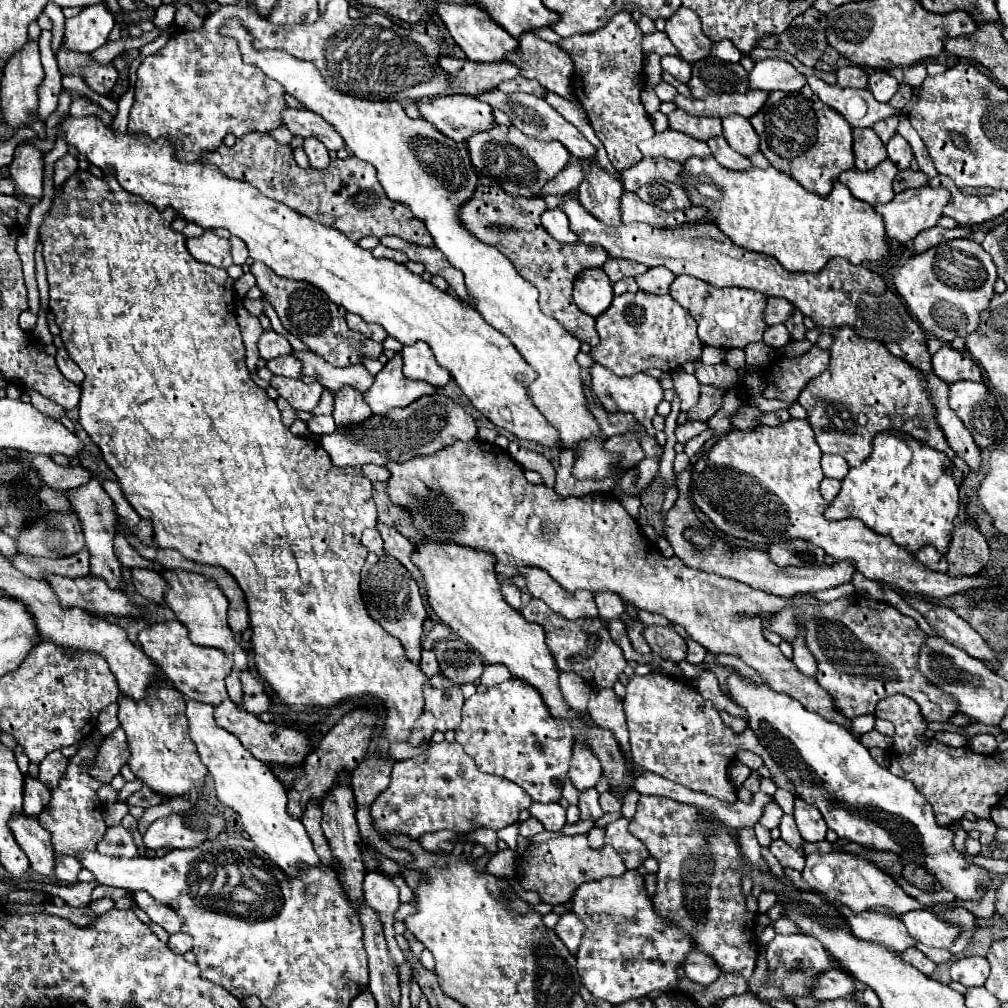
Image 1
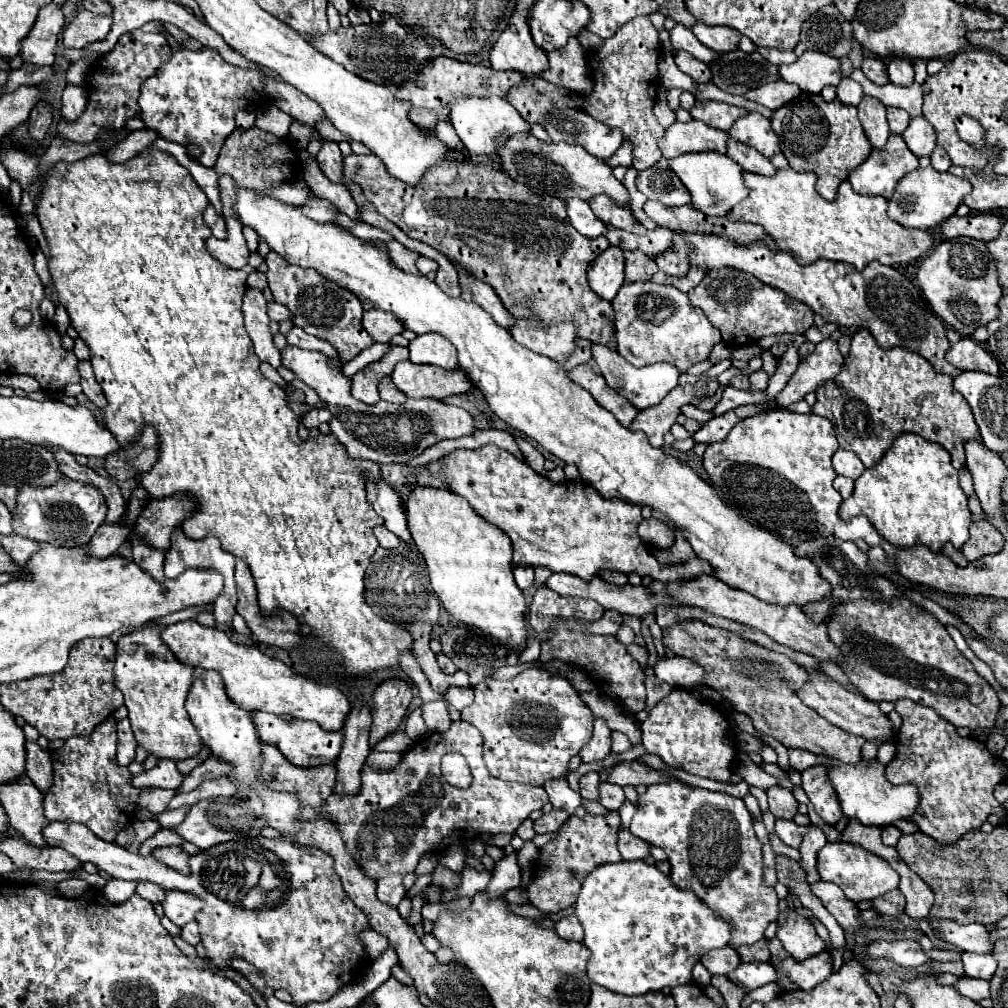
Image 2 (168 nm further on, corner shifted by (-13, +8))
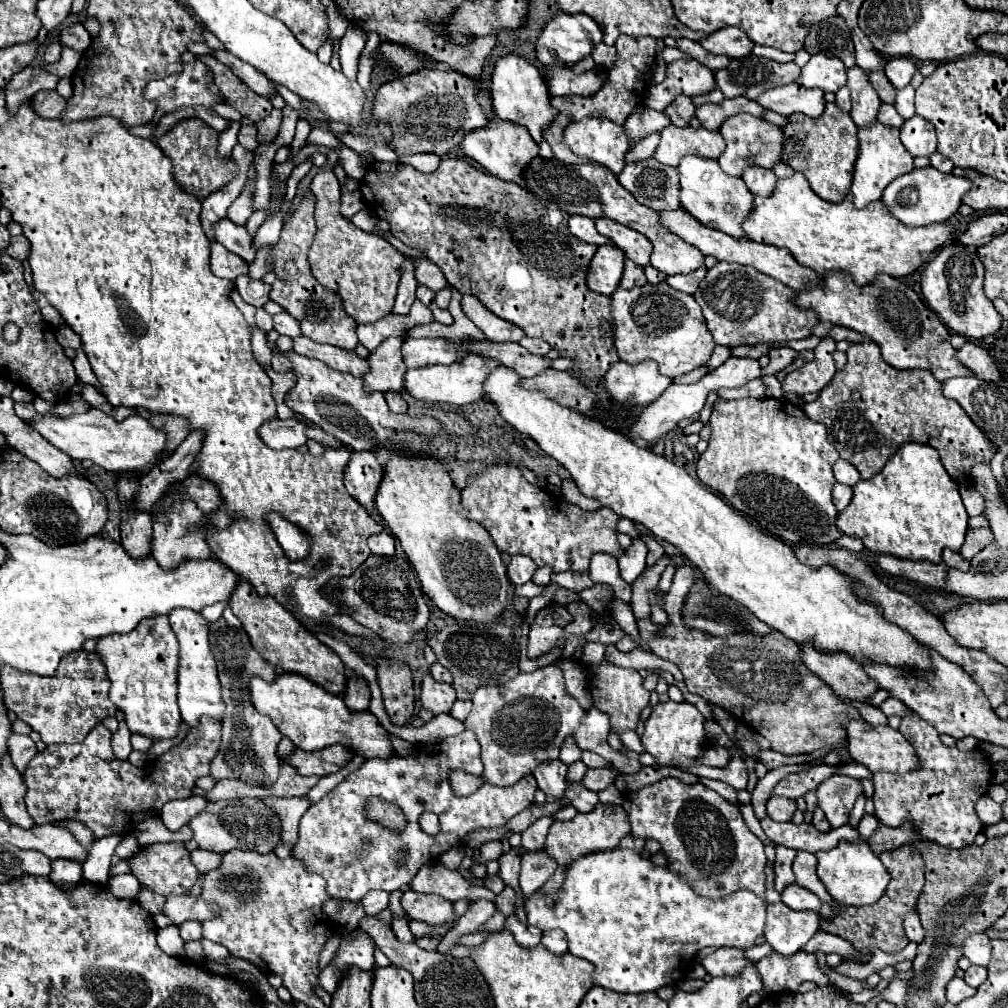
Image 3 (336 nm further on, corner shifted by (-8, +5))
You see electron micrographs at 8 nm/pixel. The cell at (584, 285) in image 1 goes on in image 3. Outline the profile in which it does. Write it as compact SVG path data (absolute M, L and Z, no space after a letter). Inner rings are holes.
M614 244L598 246L598 252L594 254L586 276L588 288L592 292L610 296L620 284L622 268L624 268L624 254L622 250L618 250L618 246Z

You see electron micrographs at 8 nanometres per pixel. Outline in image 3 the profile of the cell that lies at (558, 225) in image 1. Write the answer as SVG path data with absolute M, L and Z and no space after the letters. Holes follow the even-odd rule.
M580 214L570 216L568 228L570 228L570 232L572 232L578 240L582 240L582 242L592 242L592 244L598 244L598 246L610 242L606 236L602 236L602 234L596 232L594 220L590 220L590 218L586 218L586 216L580 216Z

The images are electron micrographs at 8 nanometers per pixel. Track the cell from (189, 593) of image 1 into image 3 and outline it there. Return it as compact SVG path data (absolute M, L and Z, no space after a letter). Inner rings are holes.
M192 500L188 502L174 502L174 506L164 514L158 514L154 520L154 534L152 534L152 556L164 570L174 570L184 560L206 560L212 558L212 552L204 540L206 534L206 516L196 508Z

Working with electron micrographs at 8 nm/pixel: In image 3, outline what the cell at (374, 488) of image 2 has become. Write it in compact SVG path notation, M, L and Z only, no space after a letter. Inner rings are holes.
M352 452L352 458L344 470L344 486L366 510L374 510L374 498L384 478L384 468L370 452Z

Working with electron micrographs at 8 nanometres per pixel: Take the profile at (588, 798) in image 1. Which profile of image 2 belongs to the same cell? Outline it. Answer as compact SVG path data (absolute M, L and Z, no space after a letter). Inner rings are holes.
M589 771L579 779L579 793L583 799L597 799L597 789L599 789L599 773Z

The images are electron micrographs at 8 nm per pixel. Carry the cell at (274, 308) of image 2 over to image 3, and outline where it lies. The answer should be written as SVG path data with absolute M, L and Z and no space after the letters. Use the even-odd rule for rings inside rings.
M286 312L274 314L274 316L272 316L272 320L274 320L274 330L276 330L278 334L290 336L290 338L296 338L296 336L300 336L300 334L302 334L302 332L300 332L298 322L296 322L290 314L286 314Z

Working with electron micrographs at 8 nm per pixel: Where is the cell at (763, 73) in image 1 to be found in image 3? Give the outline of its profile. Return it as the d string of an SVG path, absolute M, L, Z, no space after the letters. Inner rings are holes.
M814 54L802 68L798 80L800 86L820 88L822 92L836 92L846 84L846 66L838 58Z

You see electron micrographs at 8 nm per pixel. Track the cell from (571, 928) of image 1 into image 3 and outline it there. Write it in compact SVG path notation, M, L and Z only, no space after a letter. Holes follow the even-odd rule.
M546 930L542 934L542 944L554 954L566 954L568 952L566 934L562 934L562 930Z

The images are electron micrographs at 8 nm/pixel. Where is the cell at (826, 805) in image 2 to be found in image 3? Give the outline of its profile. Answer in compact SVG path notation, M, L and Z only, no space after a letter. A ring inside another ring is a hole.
M850 776L826 778L816 788L818 808L822 808L832 828L838 828L848 822L852 806L862 793L863 786L860 781Z

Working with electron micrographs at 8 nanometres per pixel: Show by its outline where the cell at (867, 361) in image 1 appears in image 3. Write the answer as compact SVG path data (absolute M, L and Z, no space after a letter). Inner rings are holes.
M864 340L858 344L852 344L846 352L848 362L844 370L838 370L830 384L822 388L818 400L810 404L802 404L802 410L806 416L814 422L822 422L828 428L828 440L838 450L840 458L854 464L862 478L876 476L886 460L904 444L904 442L922 442L930 444L938 450L942 464L946 472L956 482L968 482L970 470L978 462L990 462L996 454L996 448L984 434L974 426L974 422L966 416L966 412L954 402L944 398L942 384L930 374L928 370L894 370L890 364L886 364L880 356L880 348L872 340Z

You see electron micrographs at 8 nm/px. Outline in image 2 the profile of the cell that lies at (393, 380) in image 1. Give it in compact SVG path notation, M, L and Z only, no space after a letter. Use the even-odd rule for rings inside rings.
M399 361L391 375L393 383L407 397L413 399L445 399L461 395L473 389L471 379L459 367L443 369L437 365L415 365L411 361Z

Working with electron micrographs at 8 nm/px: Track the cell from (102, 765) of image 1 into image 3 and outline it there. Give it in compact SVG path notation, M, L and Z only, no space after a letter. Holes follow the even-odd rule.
M120 722L118 730L112 734L112 750L118 760L126 760L130 756L132 746L130 746L130 730L126 722Z

